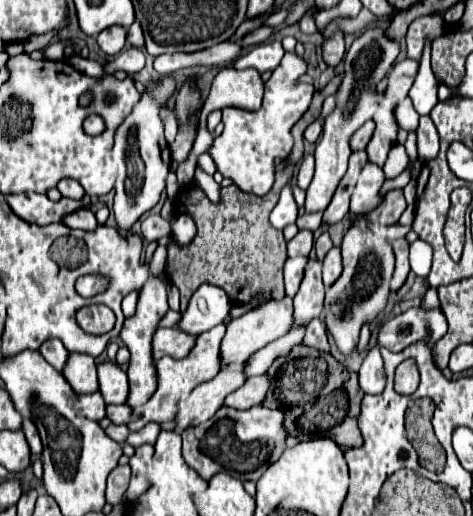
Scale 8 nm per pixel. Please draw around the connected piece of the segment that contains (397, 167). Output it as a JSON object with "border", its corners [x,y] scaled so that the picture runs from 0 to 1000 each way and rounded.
{"border":[[[835,277],[831,289],[822,293],[822,304],[818,304],[814,320],[810,320],[810,335],[814,335],[814,347],[835,347],[839,339],[848,339],[852,331],[865,328],[869,343],[877,343],[877,339],[886,339],[890,320],[894,316],[886,308],[877,308],[877,312],[865,308],[865,300],[860,300],[860,293],[848,277]]]}

